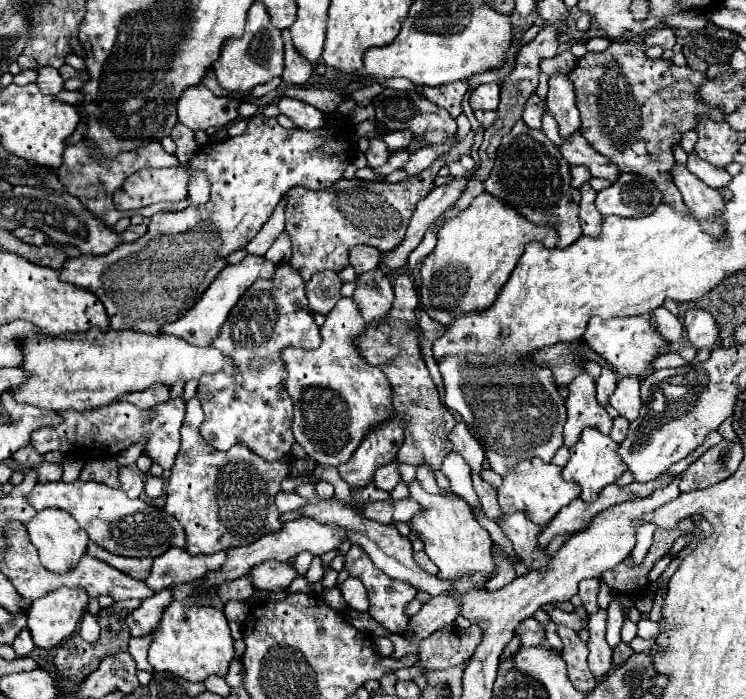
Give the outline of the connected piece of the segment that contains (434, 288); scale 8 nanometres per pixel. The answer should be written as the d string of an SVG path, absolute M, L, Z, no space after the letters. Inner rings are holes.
M488 192L472 200L472 204L448 220L438 230L436 248L424 258L420 268L420 304L436 322L448 326L460 314L488 310L508 282L528 242L540 242L554 248L558 234L550 226L534 226L516 214L504 202L496 202Z

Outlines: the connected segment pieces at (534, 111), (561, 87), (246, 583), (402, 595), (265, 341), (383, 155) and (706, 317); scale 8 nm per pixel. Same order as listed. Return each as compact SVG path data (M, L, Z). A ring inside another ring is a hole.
M532 94L524 106L524 114L522 114L522 120L530 126L530 128L536 128L540 130L540 120L542 120L542 114L544 114L544 104L542 100Z
M564 72L552 74L548 80L548 86L550 86L550 92L548 92L546 106L554 114L558 126L560 126L560 134L566 138L580 128L578 108L574 104L574 98L576 98L574 86L572 86L568 74L564 74Z
M250 574L240 576L240 578L232 580L232 582L220 584L220 586L216 588L216 594L218 594L218 598L220 598L224 604L230 602L230 600L242 600L242 602L244 602L246 598L252 596L252 580L250 580Z
M352 546L346 552L346 570L350 572L350 576L356 576L362 580L362 584L368 590L368 600L370 600L370 616L374 616L374 620L378 620L384 628L388 628L390 632L402 634L410 622L410 618L406 616L406 604L416 596L416 588L410 586L408 582L400 582L400 580L392 580L388 578L380 568L374 566L374 562L368 558L368 554L364 554L364 550L360 550L360 546Z
M282 262L280 266L276 266L274 278L258 278L244 294L242 298L236 302L236 306L232 308L228 322L226 322L226 332L220 334L212 346L222 350L224 356L232 358L240 372L244 374L244 382L236 384L234 378L228 378L224 374L220 376L206 376L204 384L200 378L198 384L198 398L202 402L202 410L206 414L202 426L200 426L200 434L204 436L204 440L214 446L216 450L228 450L234 444L246 444L252 452L256 452L258 456L266 458L266 460L276 460L282 458L290 452L292 444L294 444L294 436L292 436L292 400L282 392L284 386L284 366L280 360L280 350L284 346L302 346L302 348L316 348L320 344L320 328L316 326L310 306L308 306L308 298L306 298L306 290L304 290L304 280L300 276L300 270L292 268L292 264Z
M370 140L370 148L366 152L366 158L368 158L368 166L370 168L384 166L388 162L388 158L390 158L388 146L382 140Z
M690 310L684 316L684 328L686 328L686 336L690 340L690 344L696 350L702 348L718 348L718 324L714 320L712 314L702 312L702 310Z

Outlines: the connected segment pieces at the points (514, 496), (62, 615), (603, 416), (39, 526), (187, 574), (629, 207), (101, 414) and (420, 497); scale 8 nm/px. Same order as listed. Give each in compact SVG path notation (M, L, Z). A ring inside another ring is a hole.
M530 458L512 466L508 474L502 476L502 486L496 490L502 512L508 514L508 512L520 510L534 524L546 526L548 520L552 520L560 508L568 506L574 498L580 496L580 486L576 482L566 482L560 472L562 472L560 466L546 464L542 458Z
M58 588L48 592L44 598L34 600L26 612L28 630L32 632L34 644L40 648L54 648L62 640L72 636L74 630L78 628L82 614L86 612L86 604L88 604L88 594L84 594L84 590L80 588Z
M582 368L582 372L570 382L568 390L570 394L564 402L568 410L568 420L564 424L564 444L568 448L576 444L582 434L582 428L586 426L596 426L600 432L608 434L612 428L612 418L598 404L594 378L588 374L586 368Z
M56 508L40 510L32 520L28 520L26 530L30 534L30 542L38 548L38 556L40 556L42 566L46 566L48 570L64 572L70 566L74 566L78 562L78 558L86 552L88 534L76 524L72 514L68 514L66 510L56 510Z
M170 548L160 558L154 560L152 570L148 578L144 580L154 592L168 588L172 584L184 584L184 582L198 582L208 572L220 570L220 566L226 562L226 552L220 550L216 554L188 554L188 550L182 548Z
M620 174L620 178L606 190L598 192L596 208L602 216L648 216L662 202L662 194L654 182L640 178L638 174Z
M170 398L166 402L160 402L148 410L140 410L138 406L130 406L130 402L114 402L112 406L104 406L100 410L66 410L60 416L64 422L56 428L40 428L32 433L32 446L40 452L62 452L72 458L80 460L94 460L94 458L108 458L116 456L122 450L134 446L140 442L140 438L148 438L144 444L144 452L148 458L162 468L170 470L176 458L176 452L180 450L180 426L184 420L186 406L180 398ZM154 414L154 418L150 418Z
M418 480L406 484L410 498L422 506L422 514L408 522L410 530L418 534L418 538L426 544L424 552L428 558L440 568L440 576L446 580L454 580L462 574L472 572L492 572L492 540L490 534L476 522L470 506L460 496L442 496L426 492Z

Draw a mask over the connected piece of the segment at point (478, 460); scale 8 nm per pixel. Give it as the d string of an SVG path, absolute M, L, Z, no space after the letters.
M464 422L456 424L452 428L452 432L448 434L448 438L454 444L454 452L458 452L474 472L480 472L482 462L484 462L484 450L482 450L480 442L468 432L466 424Z

